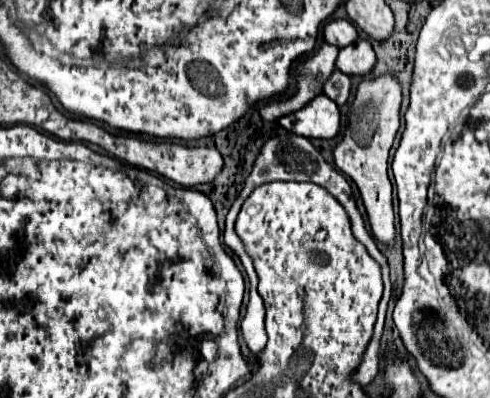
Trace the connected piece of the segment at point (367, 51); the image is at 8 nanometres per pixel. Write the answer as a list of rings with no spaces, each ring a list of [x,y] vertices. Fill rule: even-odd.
[[[358,39],[350,47],[342,47],[336,59],[336,69],[344,71],[346,75],[366,75],[372,71],[376,63],[374,49],[368,41]]]

